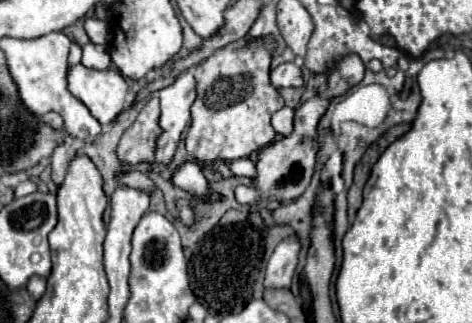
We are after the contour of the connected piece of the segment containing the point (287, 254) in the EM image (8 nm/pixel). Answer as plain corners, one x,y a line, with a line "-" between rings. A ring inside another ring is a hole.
289,236
287,240
283,240
267,262
263,288
277,288
277,290
289,288
293,272
297,268
297,254
299,254
297,238

